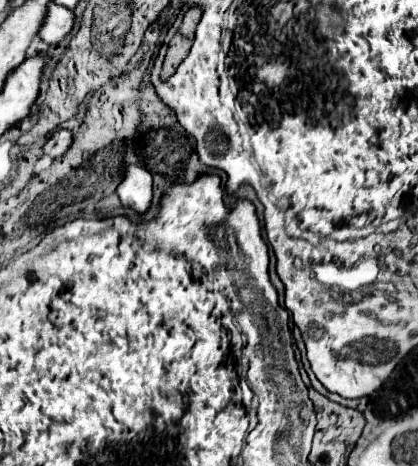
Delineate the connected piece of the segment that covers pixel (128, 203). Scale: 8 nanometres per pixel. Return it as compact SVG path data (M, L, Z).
M136 164L124 166L124 180L116 188L124 208L144 214L152 202L152 176L146 168Z

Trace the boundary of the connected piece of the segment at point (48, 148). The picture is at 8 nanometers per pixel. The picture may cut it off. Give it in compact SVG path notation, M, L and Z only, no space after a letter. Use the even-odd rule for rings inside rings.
M56 130L42 146L42 156L52 156L52 158L64 156L66 150L70 148L70 144L72 144L72 132L70 130Z

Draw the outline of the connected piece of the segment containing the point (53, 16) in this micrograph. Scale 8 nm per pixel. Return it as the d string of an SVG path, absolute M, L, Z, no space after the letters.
M48 4L46 6L46 20L42 22L42 32L38 34L46 44L56 44L60 42L74 26L74 14L72 10L58 6L58 4Z

